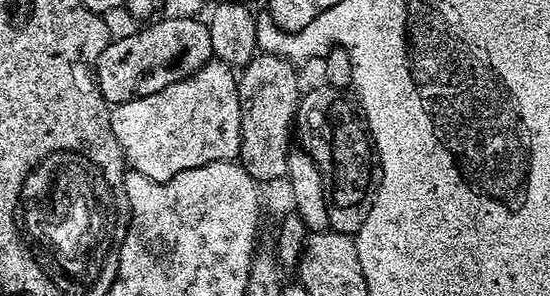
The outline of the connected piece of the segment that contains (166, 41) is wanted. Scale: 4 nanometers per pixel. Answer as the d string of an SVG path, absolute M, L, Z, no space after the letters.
M163 16L160 19L160 22L152 21L147 24L152 26L144 25L125 39L113 40L95 61L95 83L99 86L103 99L112 107L120 106L122 102L134 98L153 96L153 92L161 92L161 88L177 84L177 80L188 78L212 61L213 40L202 17Z

